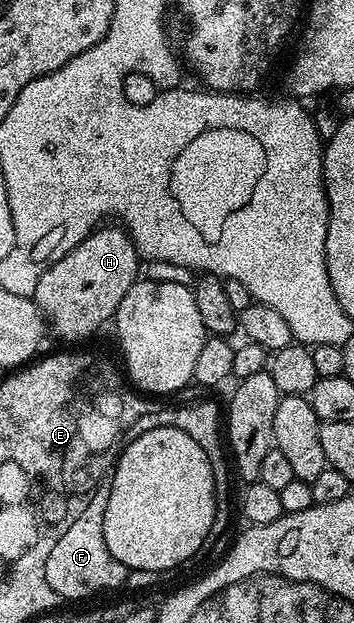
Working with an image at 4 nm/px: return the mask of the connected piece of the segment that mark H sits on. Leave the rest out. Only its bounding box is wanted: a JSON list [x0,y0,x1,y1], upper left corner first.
[33,226,141,340]

